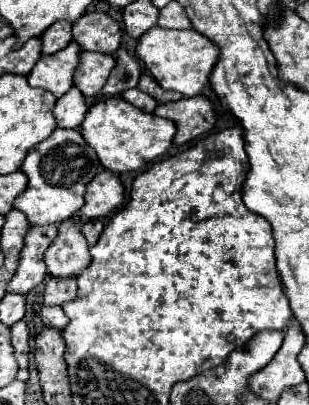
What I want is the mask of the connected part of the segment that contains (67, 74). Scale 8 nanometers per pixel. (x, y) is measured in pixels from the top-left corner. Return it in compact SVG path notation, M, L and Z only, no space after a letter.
M72 41L62 51L40 57L28 75L28 85L50 91L54 97L62 97L72 87L72 69L76 69L78 53L80 47Z

